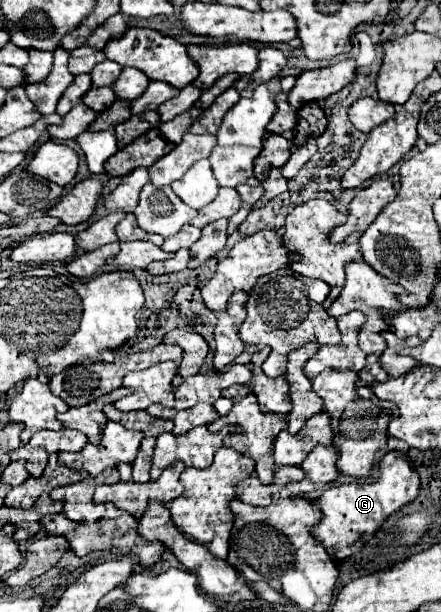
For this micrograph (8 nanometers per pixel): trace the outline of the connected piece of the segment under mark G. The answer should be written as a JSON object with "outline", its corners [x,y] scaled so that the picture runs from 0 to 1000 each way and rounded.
{"outline":[[[880,739],[862,755],[862,781],[853,788],[844,791],[794,788],[735,801],[730,814],[717,820],[735,843],[707,863],[707,876],[717,876],[735,889],[735,895],[757,915],[776,918],[807,905],[807,895],[798,892],[812,889],[825,873],[848,876],[880,850],[880,843],[902,837],[912,827],[939,820],[948,801],[952,801],[952,781],[948,771],[930,761],[925,748],[916,748],[907,739]]]}

